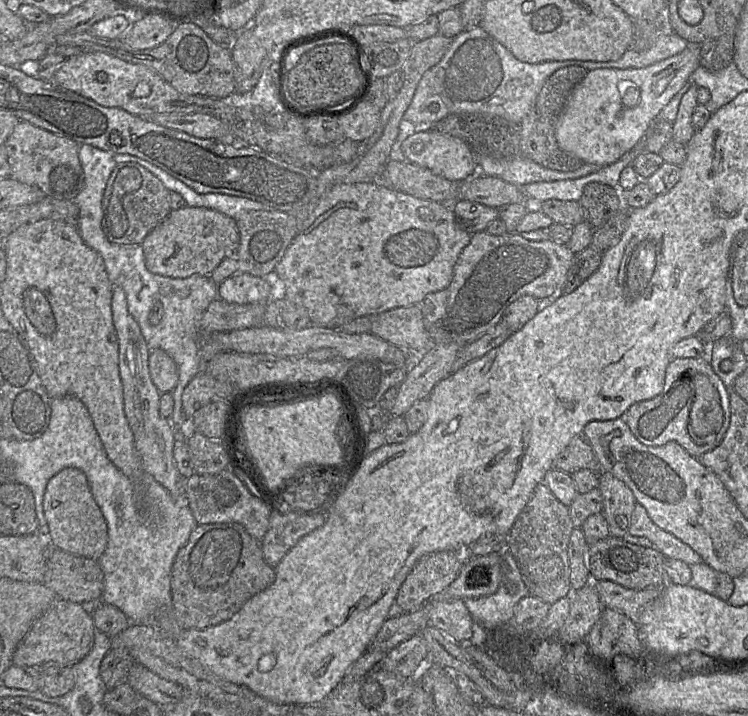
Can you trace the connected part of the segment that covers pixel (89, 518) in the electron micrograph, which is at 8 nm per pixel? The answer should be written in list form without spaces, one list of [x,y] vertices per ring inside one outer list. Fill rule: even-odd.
[[[64,468],[48,481],[43,509],[52,545],[74,555],[99,559],[107,546],[107,523],[93,498],[87,478],[80,469]]]

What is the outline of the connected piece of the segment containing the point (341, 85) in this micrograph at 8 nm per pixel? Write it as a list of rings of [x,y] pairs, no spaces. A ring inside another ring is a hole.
[[[328,37],[294,48],[285,61],[284,93],[288,101],[301,110],[342,108],[362,92],[364,85],[354,48],[339,37]]]

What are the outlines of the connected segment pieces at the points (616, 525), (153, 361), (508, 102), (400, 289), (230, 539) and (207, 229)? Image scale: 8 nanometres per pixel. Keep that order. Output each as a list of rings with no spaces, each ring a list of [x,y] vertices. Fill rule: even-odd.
[[[600,472],[598,488],[602,499],[601,514],[605,517],[609,534],[622,538],[628,533],[632,513],[636,506],[636,499],[626,484],[610,472]]]
[[[162,349],[149,350],[149,372],[160,393],[172,392],[179,379],[178,367],[173,358]]]
[[[480,25],[467,27],[452,38],[451,46],[442,59],[422,76],[413,99],[403,115],[404,126],[406,128],[411,128],[411,130],[432,128],[434,124],[446,116],[460,113],[480,114],[501,118],[511,122],[519,122],[535,103],[538,94],[548,78],[562,67],[579,65],[586,68],[588,71],[598,68],[644,68],[681,53],[688,44],[687,40],[668,30],[663,31],[650,48],[645,50],[629,48],[623,56],[616,61],[597,62],[569,59],[527,63],[517,59],[502,43],[487,33]]]
[[[373,182],[338,184],[333,186],[318,202],[309,218],[304,223],[304,230],[300,231],[292,240],[285,254],[276,265],[271,279],[272,299],[286,299],[303,306],[309,315],[312,325],[336,329],[345,323],[363,316],[375,316],[382,312],[419,305],[429,293],[447,288],[453,278],[457,260],[469,244],[472,235],[459,227],[453,209],[442,203],[420,199],[412,195],[386,188]]]
[[[238,523],[200,524],[191,532],[187,543],[178,551],[171,571],[171,612],[180,627],[204,629],[232,618],[254,595],[268,588],[276,578],[262,553],[261,541],[252,537]]]
[[[185,206],[171,210],[167,218],[154,228],[141,246],[146,268],[171,278],[188,278],[192,275],[210,276],[221,261],[239,247],[239,231],[235,218],[216,210]]]

